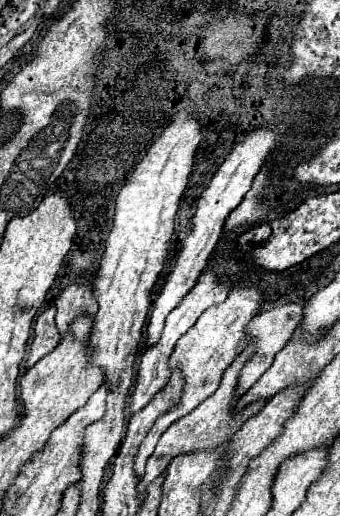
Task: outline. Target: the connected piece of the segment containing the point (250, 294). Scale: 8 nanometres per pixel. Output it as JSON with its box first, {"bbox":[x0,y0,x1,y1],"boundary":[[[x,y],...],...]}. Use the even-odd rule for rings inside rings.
{"bbox":[135,287,265,477],"boundary":[[[235,287],[229,291],[229,297],[219,303],[209,307],[207,311],[203,311],[203,315],[197,319],[197,323],[187,331],[187,335],[183,335],[171,355],[169,367],[183,367],[185,371],[185,379],[187,379],[187,387],[183,389],[183,399],[179,403],[179,407],[175,407],[173,411],[169,411],[167,415],[159,417],[155,421],[155,425],[151,427],[151,431],[147,433],[145,441],[139,447],[139,453],[135,457],[135,471],[137,477],[141,477],[145,473],[145,463],[151,457],[157,439],[161,437],[161,433],[175,423],[177,419],[181,419],[183,415],[187,415],[189,411],[193,411],[197,405],[201,405],[209,395],[213,395],[213,391],[219,387],[221,375],[223,371],[233,363],[233,359],[241,353],[243,345],[247,345],[247,333],[245,327],[249,325],[249,321],[261,311],[265,303],[263,293],[257,287]]]}

